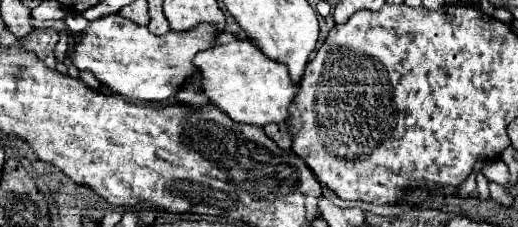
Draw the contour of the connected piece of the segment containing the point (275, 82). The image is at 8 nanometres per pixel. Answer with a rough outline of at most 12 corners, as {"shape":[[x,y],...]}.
{"shape":[[248,39],[194,57],[210,103],[238,123],[290,117],[298,83]]}

